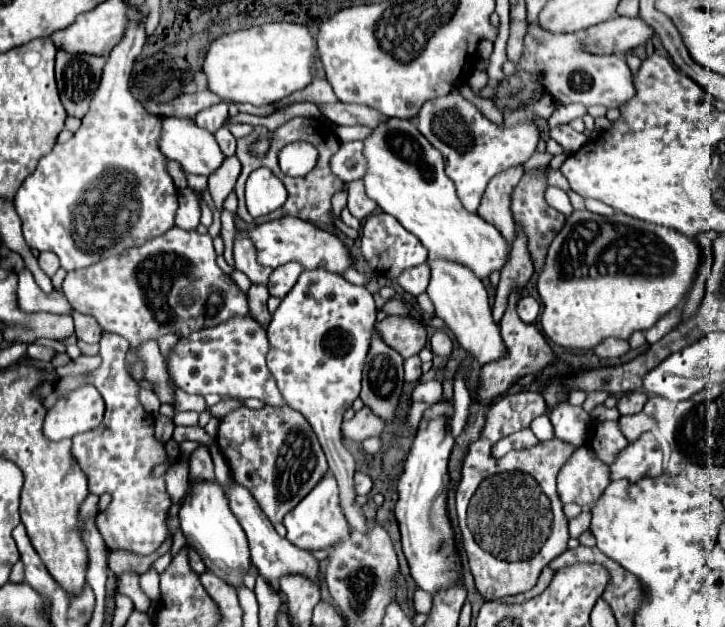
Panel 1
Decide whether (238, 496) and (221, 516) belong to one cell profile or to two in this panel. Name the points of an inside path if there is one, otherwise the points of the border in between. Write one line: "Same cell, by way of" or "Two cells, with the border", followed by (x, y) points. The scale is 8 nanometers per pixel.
Two cells, with the border (224, 489), (229, 499), (229, 506), (235, 518), (239, 521), (241, 528), (245, 531), (252, 563)

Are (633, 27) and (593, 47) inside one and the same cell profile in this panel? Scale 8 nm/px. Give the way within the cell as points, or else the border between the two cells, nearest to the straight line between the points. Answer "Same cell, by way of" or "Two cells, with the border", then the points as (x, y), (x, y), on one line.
Same cell, by way of (613, 29)

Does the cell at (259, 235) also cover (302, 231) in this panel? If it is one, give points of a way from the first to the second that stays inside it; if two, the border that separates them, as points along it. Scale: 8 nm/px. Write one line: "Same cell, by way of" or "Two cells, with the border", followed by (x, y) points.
Same cell, by way of (280, 231)

